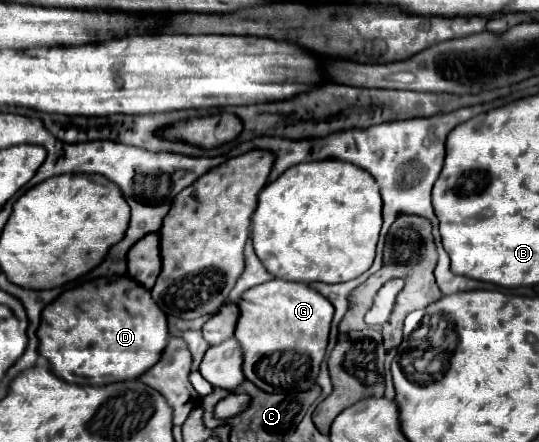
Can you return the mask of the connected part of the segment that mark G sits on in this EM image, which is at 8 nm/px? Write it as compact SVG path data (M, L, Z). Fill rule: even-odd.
M271 280L243 292L235 340L243 348L243 374L265 392L303 392L315 384L325 356L333 304L311 286Z

